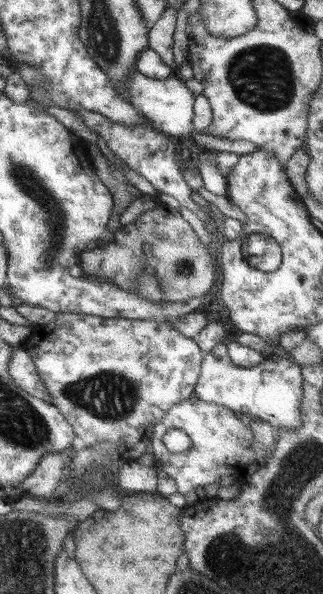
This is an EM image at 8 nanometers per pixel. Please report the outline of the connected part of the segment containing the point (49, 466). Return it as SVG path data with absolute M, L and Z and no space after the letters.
M49 452L45 454L37 468L31 472L20 484L24 494L39 496L39 498L52 499L55 488L59 482L65 480L67 471L64 468L65 462L59 452Z

